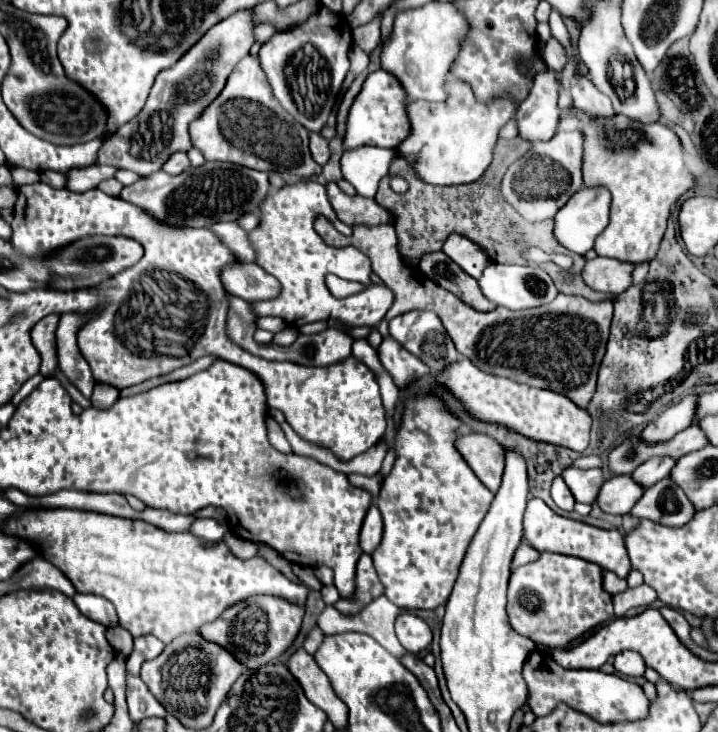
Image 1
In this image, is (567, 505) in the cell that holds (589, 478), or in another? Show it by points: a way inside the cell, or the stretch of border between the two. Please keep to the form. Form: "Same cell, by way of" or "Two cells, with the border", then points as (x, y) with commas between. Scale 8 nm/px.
Two cells, with the border (561, 476), (562, 479), (564, 479), (565, 484), (568, 486), (568, 489), (570, 489), (570, 491), (572, 492), (575, 502)

